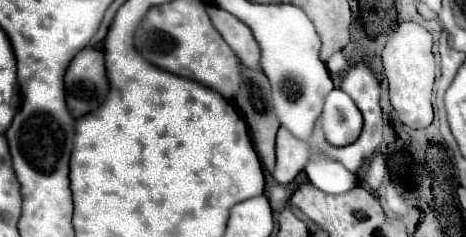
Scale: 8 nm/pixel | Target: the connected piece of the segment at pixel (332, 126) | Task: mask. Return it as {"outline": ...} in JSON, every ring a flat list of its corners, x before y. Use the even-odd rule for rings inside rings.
{"outline":[[332,89,322,109,322,131,330,145,342,147,358,139,362,131,362,113,354,101,340,89]]}

